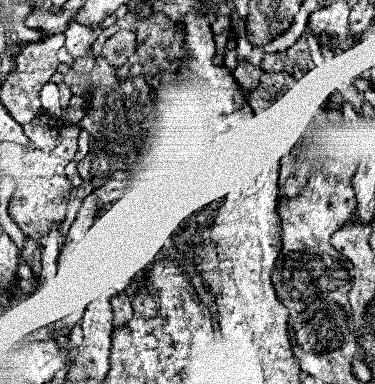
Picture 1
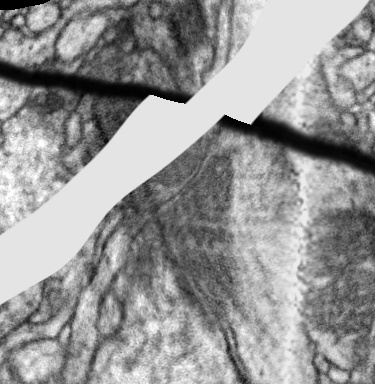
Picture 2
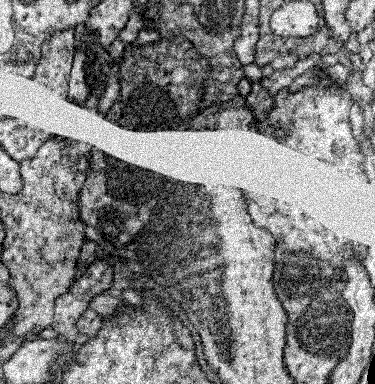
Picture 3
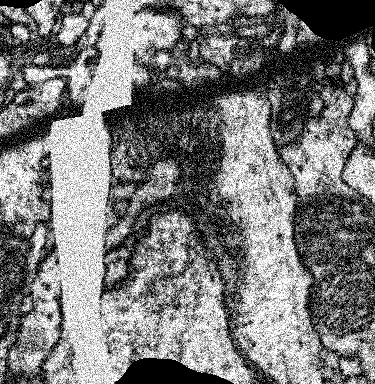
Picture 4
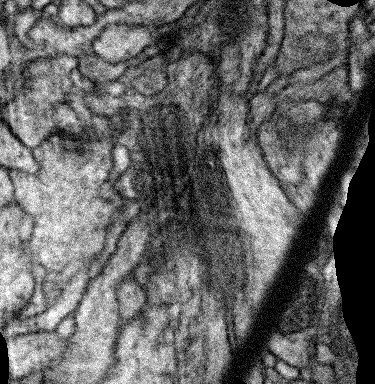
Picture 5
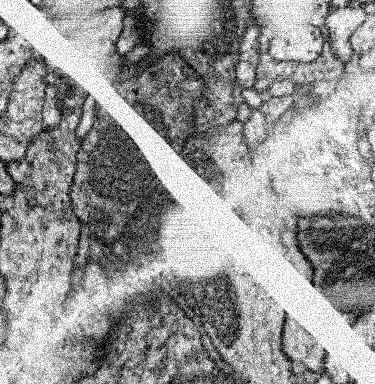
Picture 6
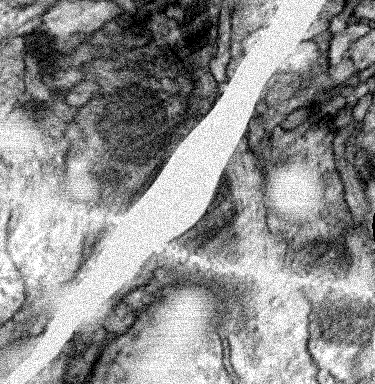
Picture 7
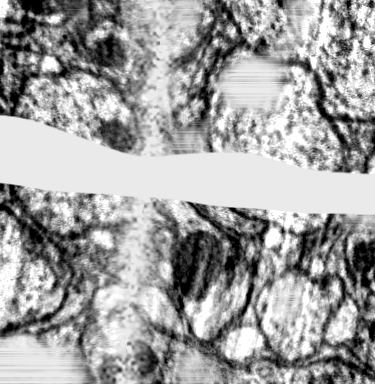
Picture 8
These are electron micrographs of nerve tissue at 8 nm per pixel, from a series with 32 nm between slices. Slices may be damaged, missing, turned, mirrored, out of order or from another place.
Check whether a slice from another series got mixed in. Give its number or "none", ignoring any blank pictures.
8

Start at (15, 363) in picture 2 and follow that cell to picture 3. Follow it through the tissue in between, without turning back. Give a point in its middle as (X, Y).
(33, 364)

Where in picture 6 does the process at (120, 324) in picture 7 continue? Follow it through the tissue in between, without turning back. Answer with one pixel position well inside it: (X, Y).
(96, 327)

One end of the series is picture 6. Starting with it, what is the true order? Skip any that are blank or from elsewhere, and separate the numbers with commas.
6, 3, 7, 2, 5, 1, 4

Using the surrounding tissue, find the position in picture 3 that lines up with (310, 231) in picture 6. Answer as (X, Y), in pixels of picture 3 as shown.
(285, 273)

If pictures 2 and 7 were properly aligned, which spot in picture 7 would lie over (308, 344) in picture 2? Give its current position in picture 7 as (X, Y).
(311, 362)

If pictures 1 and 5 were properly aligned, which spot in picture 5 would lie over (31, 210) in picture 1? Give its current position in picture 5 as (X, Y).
(56, 246)

